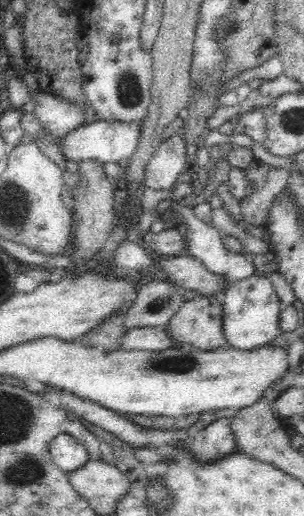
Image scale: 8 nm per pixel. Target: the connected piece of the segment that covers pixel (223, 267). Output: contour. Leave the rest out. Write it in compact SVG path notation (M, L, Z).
M180 202L175 204L172 212L180 214L183 218L183 227L186 232L184 236L184 243L187 246L189 253L193 254L195 258L198 258L207 270L212 273L221 275L227 278L230 283L237 282L255 274L256 270L253 267L253 262L247 253L234 253L225 248L222 243L222 235L216 227L211 223L205 223L205 221L198 219L195 216L193 208L186 207Z

